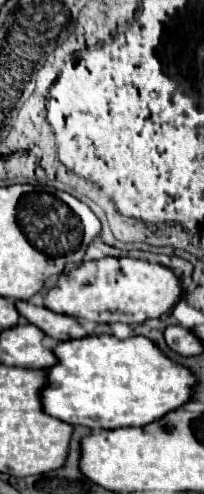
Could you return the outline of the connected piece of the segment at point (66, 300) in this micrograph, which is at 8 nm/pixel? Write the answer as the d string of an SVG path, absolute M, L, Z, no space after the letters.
M102 257L98 261L84 261L76 269L62 273L58 283L48 289L44 307L70 317L86 317L94 323L120 321L138 325L146 319L168 313L180 299L180 293L182 289L176 275L164 265L130 257Z

